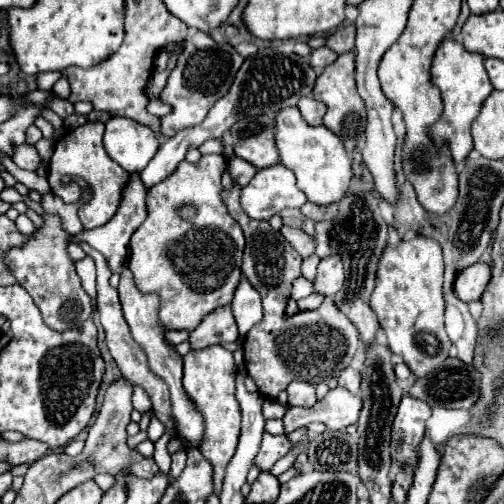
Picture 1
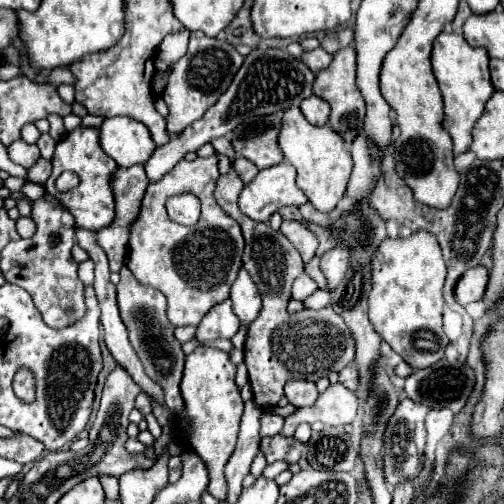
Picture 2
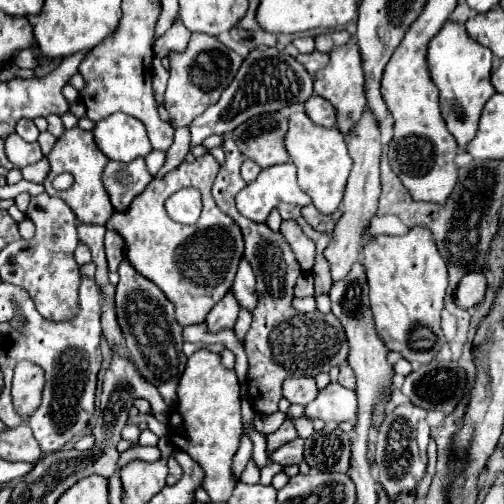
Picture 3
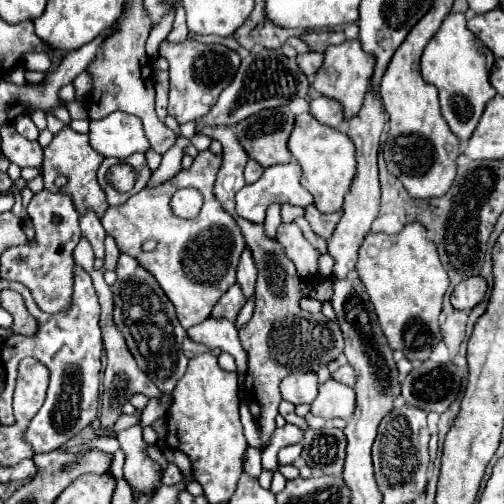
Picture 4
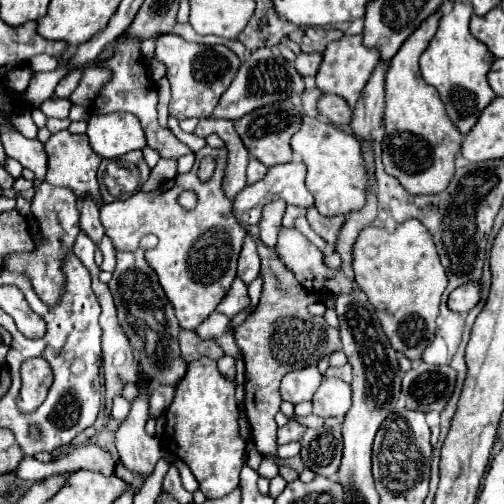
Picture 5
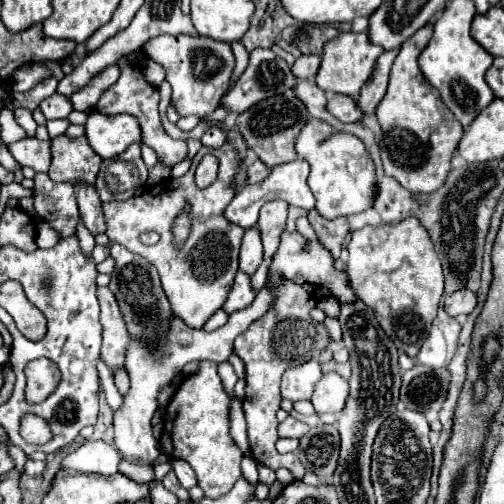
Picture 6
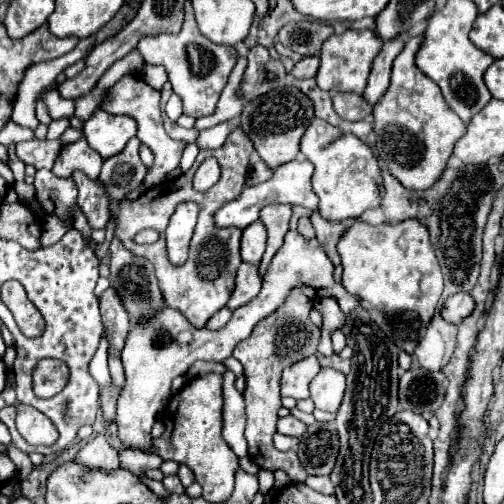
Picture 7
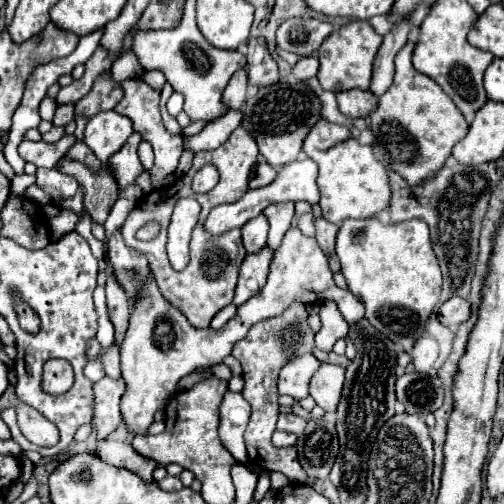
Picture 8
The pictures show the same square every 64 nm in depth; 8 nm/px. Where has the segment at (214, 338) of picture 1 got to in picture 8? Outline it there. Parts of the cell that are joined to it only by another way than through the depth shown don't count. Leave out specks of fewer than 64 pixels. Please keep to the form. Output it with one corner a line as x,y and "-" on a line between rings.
264,248
258,254
252,254
252,256
244,258
244,262
240,266
236,294
234,294
234,300
232,300
234,306
244,304
246,300
250,300
252,296
256,296
264,288
272,254
274,252
270,248

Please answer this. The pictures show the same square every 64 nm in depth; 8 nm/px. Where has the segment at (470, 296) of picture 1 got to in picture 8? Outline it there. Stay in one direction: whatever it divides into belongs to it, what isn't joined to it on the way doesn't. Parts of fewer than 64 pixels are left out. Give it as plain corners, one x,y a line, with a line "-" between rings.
452,296
438,308
438,320
450,328
466,322
470,318
470,302
460,296

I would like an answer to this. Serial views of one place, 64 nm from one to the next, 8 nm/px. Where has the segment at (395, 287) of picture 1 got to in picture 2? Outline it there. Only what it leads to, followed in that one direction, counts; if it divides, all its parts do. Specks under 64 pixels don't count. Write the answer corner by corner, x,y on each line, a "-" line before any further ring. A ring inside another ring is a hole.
414,232
410,238
386,238
372,258
370,320
376,332
414,370
430,368
444,358
448,338
442,330
442,286
446,266
438,240
430,232
-
428,330
430,334
416,334

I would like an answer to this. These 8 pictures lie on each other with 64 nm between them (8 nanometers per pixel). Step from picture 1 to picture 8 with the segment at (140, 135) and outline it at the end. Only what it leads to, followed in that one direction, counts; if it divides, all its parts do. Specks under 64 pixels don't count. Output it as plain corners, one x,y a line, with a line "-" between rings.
100,112
88,120
84,142
104,162
124,146
132,132
132,120
120,116
118,112

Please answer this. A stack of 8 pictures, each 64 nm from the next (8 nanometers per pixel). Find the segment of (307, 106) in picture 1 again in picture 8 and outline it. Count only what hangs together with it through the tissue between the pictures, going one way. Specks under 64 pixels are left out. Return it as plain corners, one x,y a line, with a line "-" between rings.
348,90
336,94
338,108
348,118
366,118
376,110
376,98
368,90

